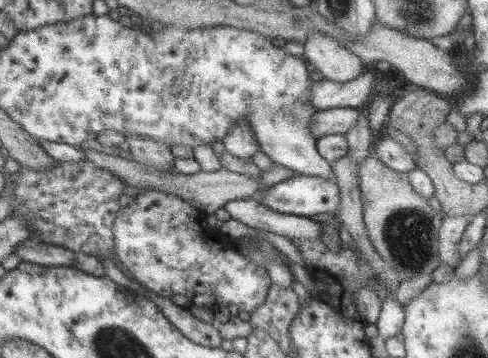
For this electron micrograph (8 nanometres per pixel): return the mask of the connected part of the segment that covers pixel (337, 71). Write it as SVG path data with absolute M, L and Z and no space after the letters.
M314 32L307 37L302 58L314 65L314 70L323 75L322 79L332 82L353 80L367 68L357 55L325 33Z

